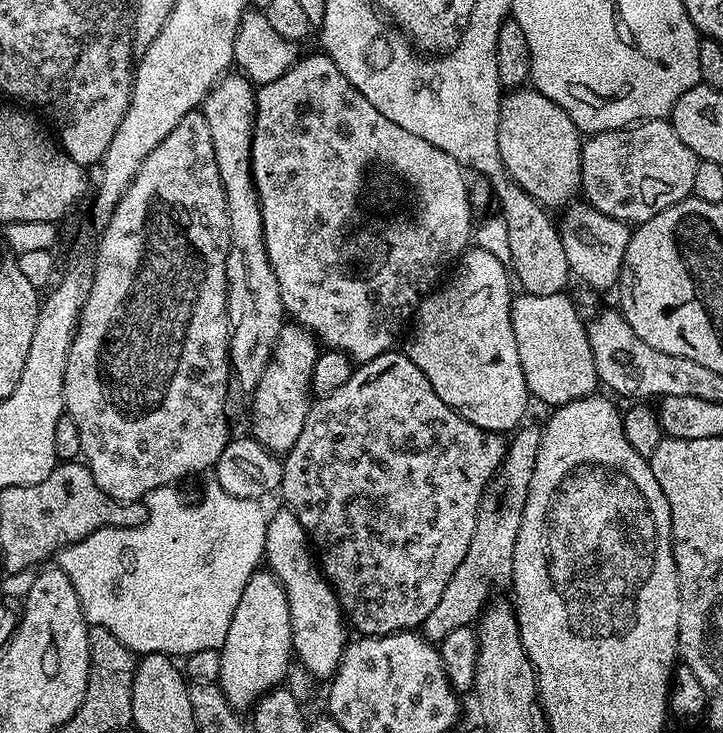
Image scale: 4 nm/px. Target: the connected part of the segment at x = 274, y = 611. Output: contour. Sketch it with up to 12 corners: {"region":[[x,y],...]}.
{"region":[[271,571],[246,582],[218,683],[237,710],[285,683],[290,606]]}

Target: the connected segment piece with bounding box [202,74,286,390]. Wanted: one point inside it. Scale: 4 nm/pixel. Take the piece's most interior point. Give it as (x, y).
(255, 307)

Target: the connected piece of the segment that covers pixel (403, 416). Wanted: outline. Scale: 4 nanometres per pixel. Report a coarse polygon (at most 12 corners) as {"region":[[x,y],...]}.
{"region":[[411,355],[317,399],[282,493],[360,636],[416,630],[501,437]]}

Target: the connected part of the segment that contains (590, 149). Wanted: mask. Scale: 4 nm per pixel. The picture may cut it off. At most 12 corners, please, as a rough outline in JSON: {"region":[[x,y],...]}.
{"region":[[667,119],[582,148],[582,196],[643,222],[692,196],[698,157]]}

